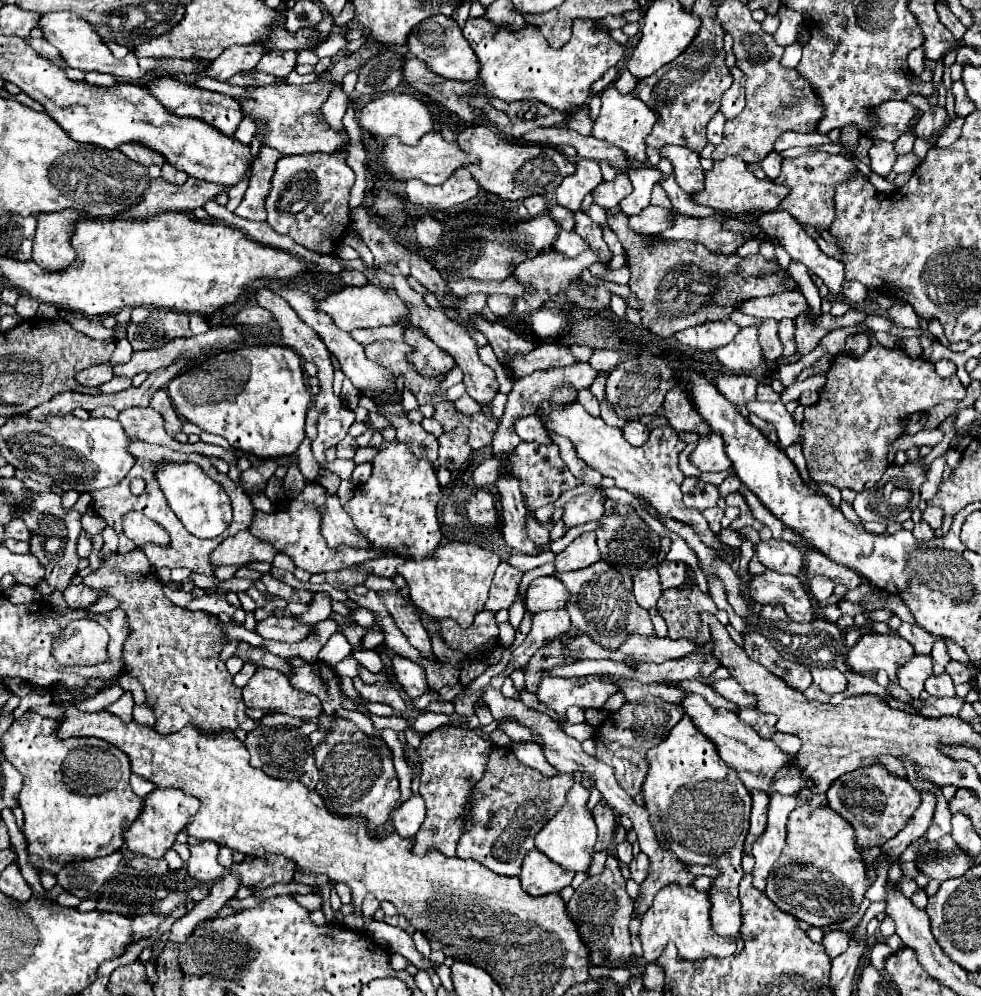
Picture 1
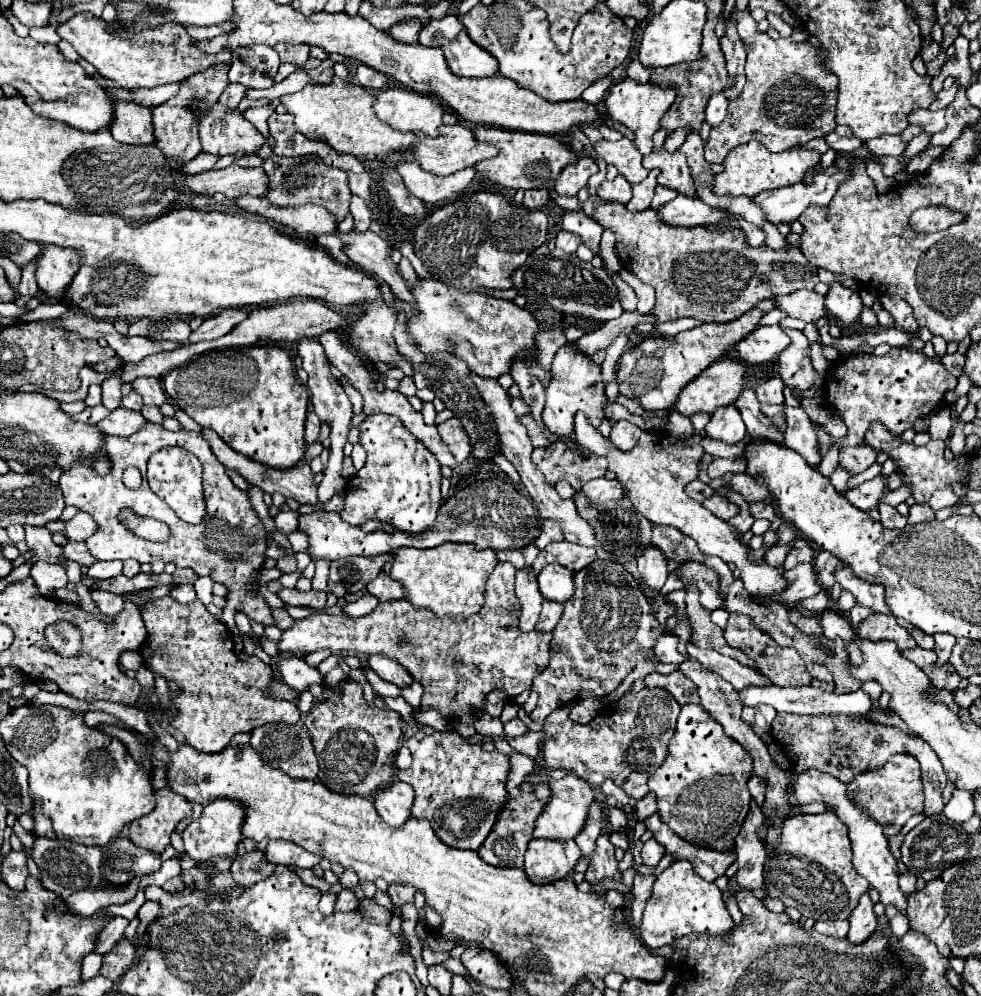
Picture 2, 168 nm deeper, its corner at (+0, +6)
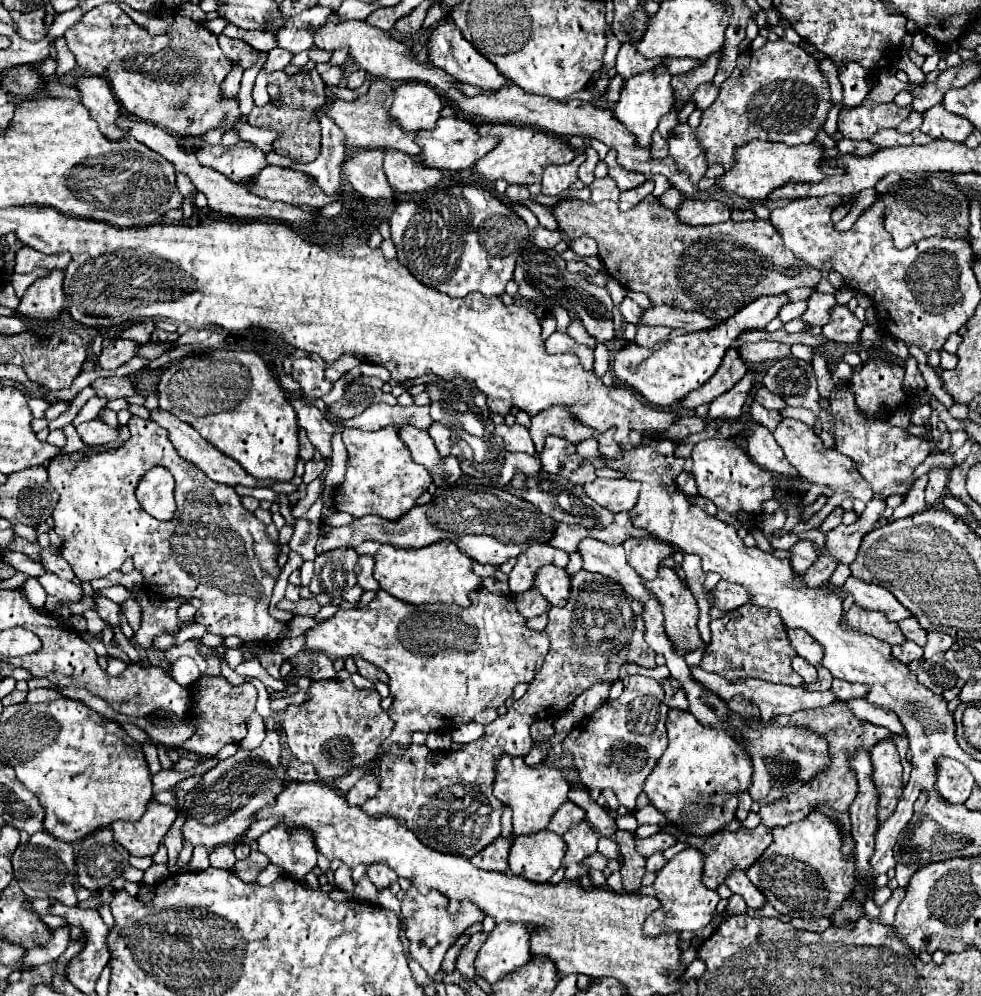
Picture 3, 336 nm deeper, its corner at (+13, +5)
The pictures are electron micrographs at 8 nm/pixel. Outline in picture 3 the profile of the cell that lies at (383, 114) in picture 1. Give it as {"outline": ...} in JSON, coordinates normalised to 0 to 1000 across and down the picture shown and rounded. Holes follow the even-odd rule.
{"outline":[[[416,82],[402,90],[398,122],[416,133],[440,131],[449,118],[451,106],[453,100],[442,88],[428,82]]]}

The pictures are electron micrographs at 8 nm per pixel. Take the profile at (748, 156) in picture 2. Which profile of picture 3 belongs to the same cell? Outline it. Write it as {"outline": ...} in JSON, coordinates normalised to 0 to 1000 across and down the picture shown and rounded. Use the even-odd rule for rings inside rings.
{"outline":[[[767,141],[750,149],[750,161],[748,161],[750,167],[732,177],[730,187],[762,201],[779,201],[789,189],[801,183],[836,183],[836,179],[840,179],[840,171],[834,169],[836,159],[838,159],[838,149],[832,143],[805,149],[793,143]]]}

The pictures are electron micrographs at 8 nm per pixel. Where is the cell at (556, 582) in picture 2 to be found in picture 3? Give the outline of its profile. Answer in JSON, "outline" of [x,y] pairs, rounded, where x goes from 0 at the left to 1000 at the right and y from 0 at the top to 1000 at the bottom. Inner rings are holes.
{"outline":[[[563,566],[552,568],[544,578],[544,590],[563,606],[563,608],[575,608],[579,604],[579,592],[581,592],[581,580],[577,572],[571,572]]]}

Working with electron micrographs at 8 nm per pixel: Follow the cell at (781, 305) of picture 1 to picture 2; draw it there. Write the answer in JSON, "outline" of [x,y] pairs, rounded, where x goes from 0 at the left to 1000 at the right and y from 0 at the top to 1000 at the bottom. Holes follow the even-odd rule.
{"outline":[[[823,290],[804,294],[800,298],[792,298],[792,310],[800,312],[804,318],[810,318],[823,324],[833,322],[843,316],[841,298],[831,292],[823,292]]]}

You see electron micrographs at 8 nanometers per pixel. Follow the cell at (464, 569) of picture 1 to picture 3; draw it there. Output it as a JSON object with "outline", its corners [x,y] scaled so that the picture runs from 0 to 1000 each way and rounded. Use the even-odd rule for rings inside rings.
{"outline":[[[444,544],[426,552],[400,550],[389,546],[381,558],[381,580],[387,584],[389,592],[408,600],[414,606],[465,606],[467,610],[475,610],[479,606],[477,596],[491,586],[481,572],[483,562],[467,552],[463,544]]]}

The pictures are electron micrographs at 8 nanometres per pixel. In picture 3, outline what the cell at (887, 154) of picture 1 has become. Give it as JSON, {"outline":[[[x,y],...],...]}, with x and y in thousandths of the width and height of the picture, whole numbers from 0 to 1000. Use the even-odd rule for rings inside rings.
{"outline":[[[897,131],[897,135],[891,135],[887,139],[887,143],[895,149],[909,149],[909,147],[928,147],[930,145],[930,137],[922,137],[915,135],[913,131]]]}

